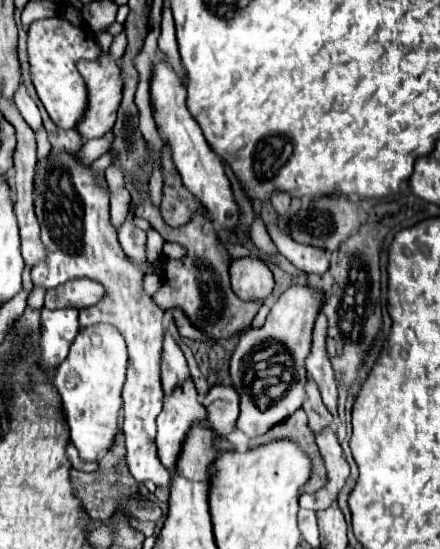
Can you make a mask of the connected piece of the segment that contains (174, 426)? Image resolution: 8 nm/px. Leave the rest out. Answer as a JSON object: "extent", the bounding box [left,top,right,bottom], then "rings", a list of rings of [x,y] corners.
{"extent":[158,378,206,470],"rings":[[[192,378],[182,386],[176,386],[172,394],[164,394],[164,406],[158,414],[158,456],[168,470],[174,470],[186,432],[194,420],[204,420],[206,408],[198,402],[198,394]]]}

